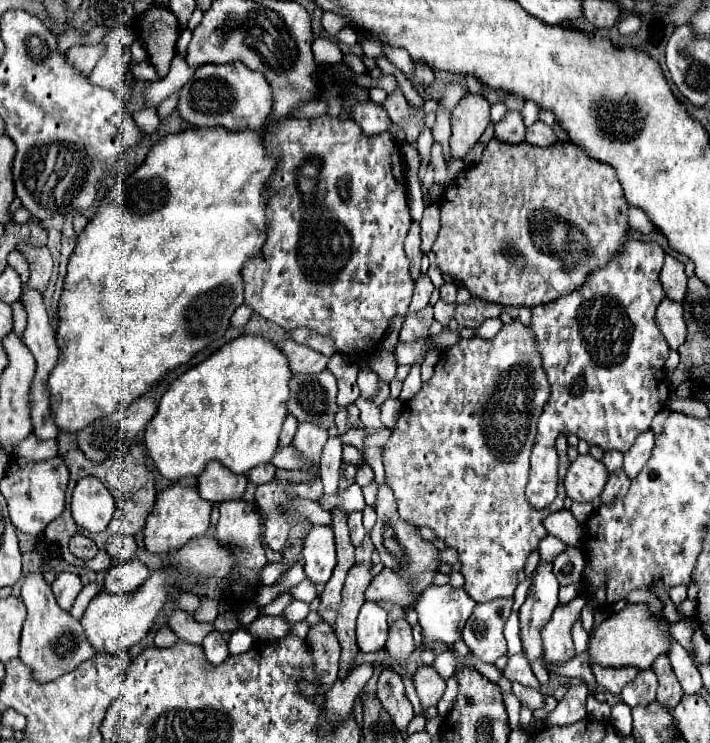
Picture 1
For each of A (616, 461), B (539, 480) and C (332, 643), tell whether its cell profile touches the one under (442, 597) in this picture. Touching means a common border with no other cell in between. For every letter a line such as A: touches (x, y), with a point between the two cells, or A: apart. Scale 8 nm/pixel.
A: apart
B: apart
C: apart

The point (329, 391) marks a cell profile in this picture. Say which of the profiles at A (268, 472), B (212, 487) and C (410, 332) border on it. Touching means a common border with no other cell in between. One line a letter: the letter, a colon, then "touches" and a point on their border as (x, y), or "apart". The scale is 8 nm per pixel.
A: apart
B: apart
C: apart

